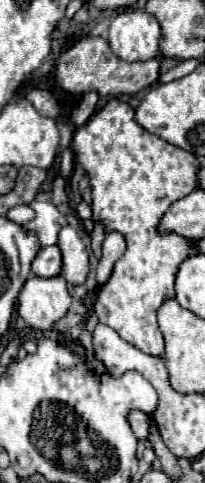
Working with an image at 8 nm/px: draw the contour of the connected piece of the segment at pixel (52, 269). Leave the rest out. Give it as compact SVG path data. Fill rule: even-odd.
M49 246L49 248L41 248L33 260L31 272L43 278L51 278L57 276L61 272L61 252L57 246Z

